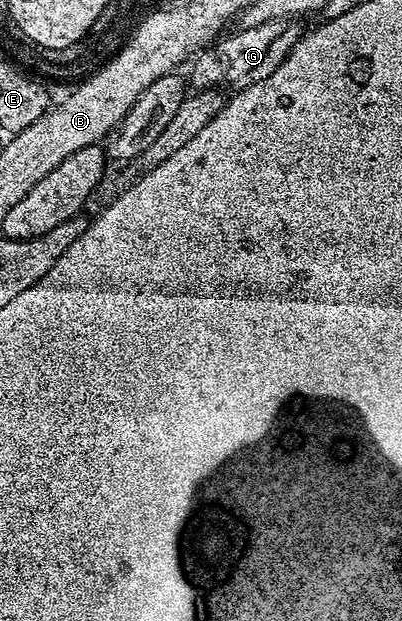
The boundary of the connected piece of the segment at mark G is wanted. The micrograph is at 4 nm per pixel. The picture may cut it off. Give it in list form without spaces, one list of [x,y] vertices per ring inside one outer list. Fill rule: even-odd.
[[[289,18],[268,20],[268,24],[256,24],[256,28],[239,29],[238,34],[219,37],[193,59],[194,71],[188,74],[189,81],[194,81],[198,88],[222,88],[225,82],[231,82],[234,88],[243,90],[260,80],[268,80],[303,36],[304,30],[297,24]]]

